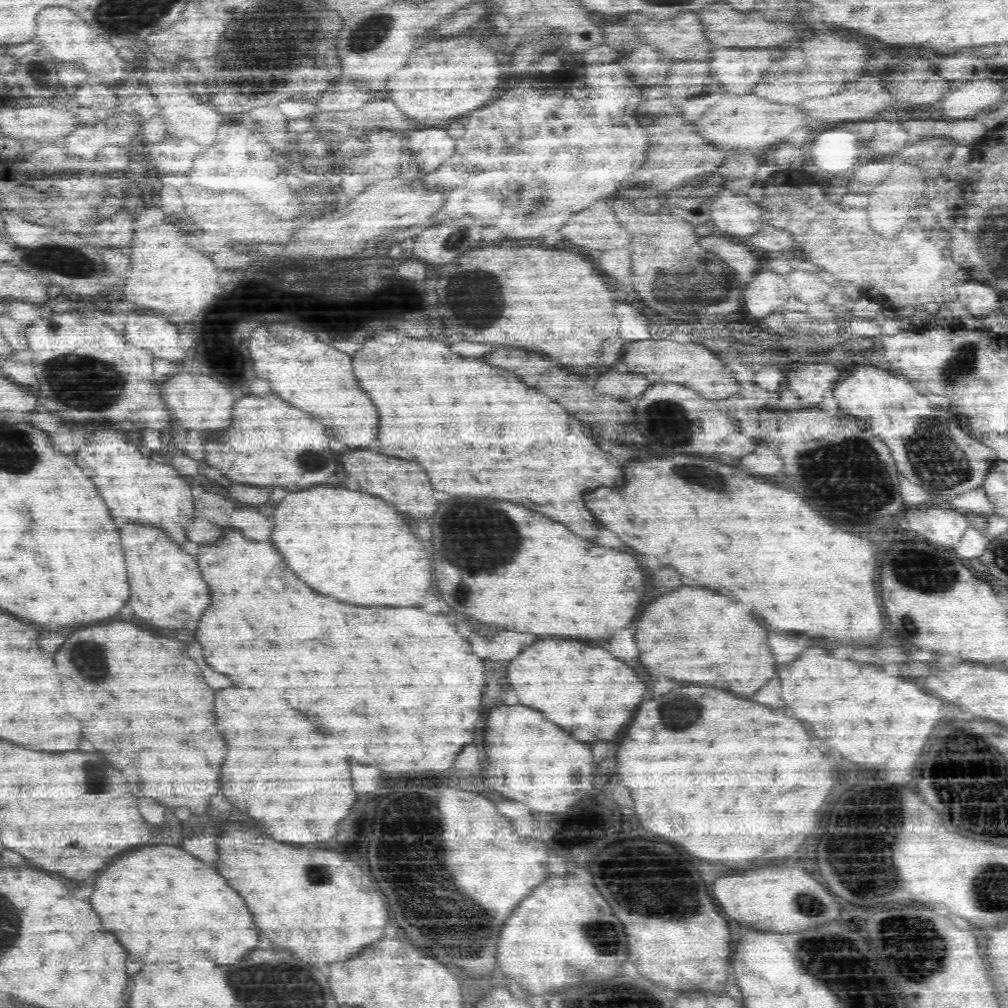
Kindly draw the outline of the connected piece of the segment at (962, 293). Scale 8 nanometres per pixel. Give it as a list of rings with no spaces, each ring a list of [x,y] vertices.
[[[960,282],[956,286],[956,294],[960,298],[960,302],[974,314],[974,316],[984,316],[986,314],[996,312],[996,308],[1000,306],[1000,294],[980,282]]]

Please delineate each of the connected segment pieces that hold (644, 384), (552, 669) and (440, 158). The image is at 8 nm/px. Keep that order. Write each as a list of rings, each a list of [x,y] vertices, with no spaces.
[[[610,372],[610,374],[600,376],[592,388],[594,388],[594,392],[598,392],[602,396],[610,396],[610,398],[618,398],[618,400],[630,400],[630,398],[640,396],[649,385],[648,380],[638,376],[638,374]]]
[[[538,640],[530,644],[518,658],[508,666],[508,682],[520,698],[522,706],[542,712],[546,720],[566,730],[574,740],[580,742],[612,742],[624,732],[624,726],[634,718],[638,706],[644,702],[646,684],[636,676],[636,672],[610,656],[600,646],[588,646],[574,640]]]
[[[442,128],[409,131],[408,150],[414,154],[418,170],[434,172],[454,152],[454,140]]]

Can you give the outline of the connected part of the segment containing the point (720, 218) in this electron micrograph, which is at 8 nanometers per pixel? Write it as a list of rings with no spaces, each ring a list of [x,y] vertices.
[[[718,190],[720,194],[714,196],[714,202],[710,204],[710,218],[716,226],[716,234],[734,243],[747,244],[748,238],[762,230],[762,208],[758,208],[748,196],[738,196],[728,190]]]

